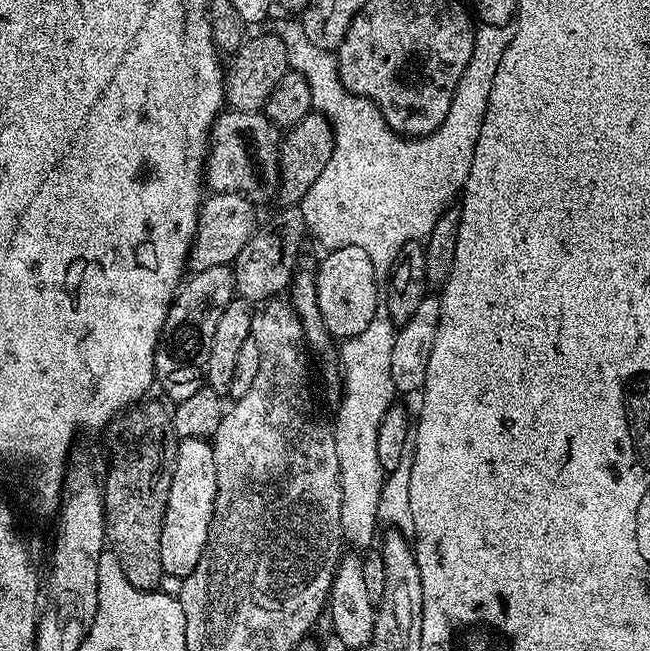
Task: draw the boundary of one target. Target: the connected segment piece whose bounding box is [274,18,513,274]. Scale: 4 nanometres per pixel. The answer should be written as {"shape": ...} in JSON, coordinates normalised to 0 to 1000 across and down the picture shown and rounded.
{"shape":[[[460,29],[431,31],[422,38],[422,48],[434,58],[434,71],[440,71],[445,106],[462,111],[471,120],[471,129],[477,132],[482,167],[505,180],[517,206],[508,249],[502,249],[495,267],[489,267],[483,286],[471,292],[458,315],[468,332],[469,352],[478,361],[482,356],[488,372],[502,384],[529,378],[557,379],[574,402],[575,416],[580,421],[594,421],[606,396],[612,396],[612,384],[618,384],[618,378],[657,370],[674,335],[680,335],[680,329],[697,318],[705,296],[712,290],[723,267],[723,249],[729,249],[729,224],[742,200],[748,157],[754,157],[760,114],[766,114],[766,101],[772,101],[772,83],[778,83],[778,71],[785,65],[789,45],[772,37],[746,35],[734,41],[723,95],[698,138],[698,151],[680,194],[674,194],[674,200],[668,200],[660,209],[638,212],[623,212],[608,203],[591,186],[585,164],[574,154],[532,138],[520,114],[515,78],[503,80],[495,77],[495,71],[483,71],[483,65],[471,58],[471,46],[462,38]]]}

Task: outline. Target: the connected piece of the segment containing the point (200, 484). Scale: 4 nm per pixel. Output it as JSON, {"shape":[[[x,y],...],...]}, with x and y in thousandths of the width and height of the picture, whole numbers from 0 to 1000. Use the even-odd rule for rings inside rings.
{"shape":[[[305,673],[277,676],[265,711],[255,796],[249,802],[249,876],[254,886],[282,888],[305,869],[305,857],[311,857],[311,845],[317,845],[334,753],[335,728],[325,680]]]}

